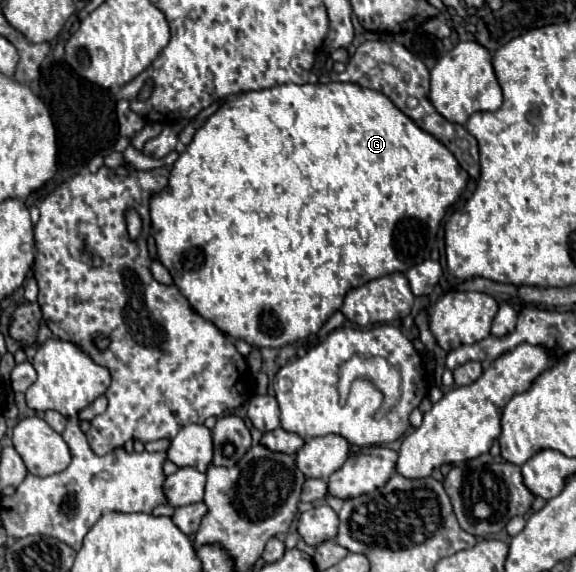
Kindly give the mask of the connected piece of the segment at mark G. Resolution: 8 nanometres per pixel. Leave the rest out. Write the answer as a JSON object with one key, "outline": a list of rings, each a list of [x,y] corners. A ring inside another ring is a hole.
{"outline":[[[285,83],[271,89],[245,91],[227,99],[221,109],[211,115],[193,141],[173,163],[167,187],[151,197],[151,227],[157,245],[157,259],[169,269],[175,285],[187,297],[191,307],[221,329],[231,339],[243,339],[257,347],[283,347],[317,333],[323,323],[341,309],[343,297],[349,289],[361,287],[385,273],[407,273],[411,267],[429,259],[437,231],[447,209],[459,199],[467,187],[469,175],[453,153],[445,149],[433,135],[425,133],[405,113],[401,113],[389,97],[355,83]]]}

